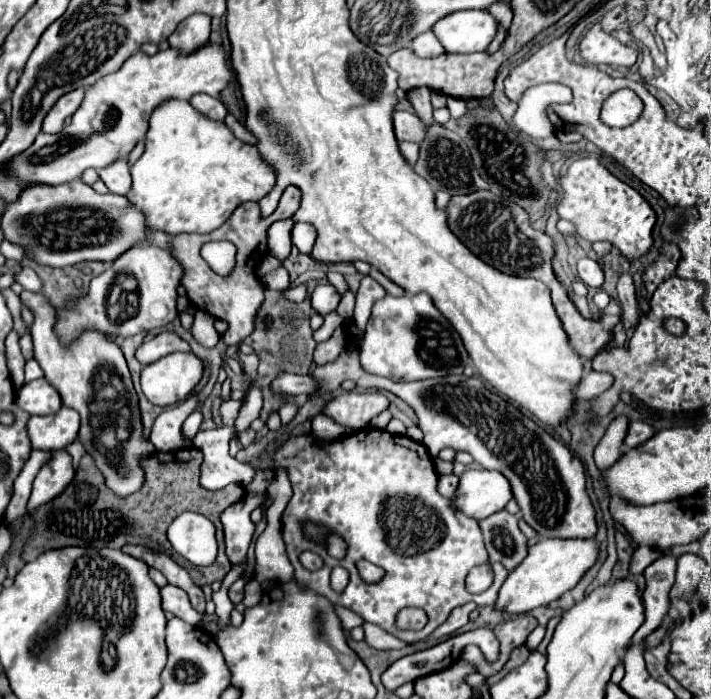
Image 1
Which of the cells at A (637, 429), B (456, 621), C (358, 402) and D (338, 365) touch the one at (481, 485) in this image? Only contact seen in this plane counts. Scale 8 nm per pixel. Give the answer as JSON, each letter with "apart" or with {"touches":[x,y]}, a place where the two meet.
{"A":"apart","B":"apart","C":"apart","D":{"touches":[502,474]}}

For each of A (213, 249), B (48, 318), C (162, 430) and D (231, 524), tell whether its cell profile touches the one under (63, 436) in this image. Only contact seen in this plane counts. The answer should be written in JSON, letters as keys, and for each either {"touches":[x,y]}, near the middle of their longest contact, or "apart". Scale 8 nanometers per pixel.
{"A":"apart","B":{"touches":[79,418]},"C":"apart","D":"apart"}

